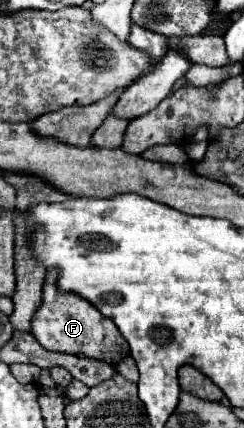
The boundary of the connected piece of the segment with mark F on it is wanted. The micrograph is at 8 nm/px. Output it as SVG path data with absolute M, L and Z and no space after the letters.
M50 269L46 275L42 303L32 317L30 333L48 351L84 355L112 365L130 355L126 339L108 317L104 317L94 305L90 305L84 297L78 297L76 293L58 293L58 269Z

